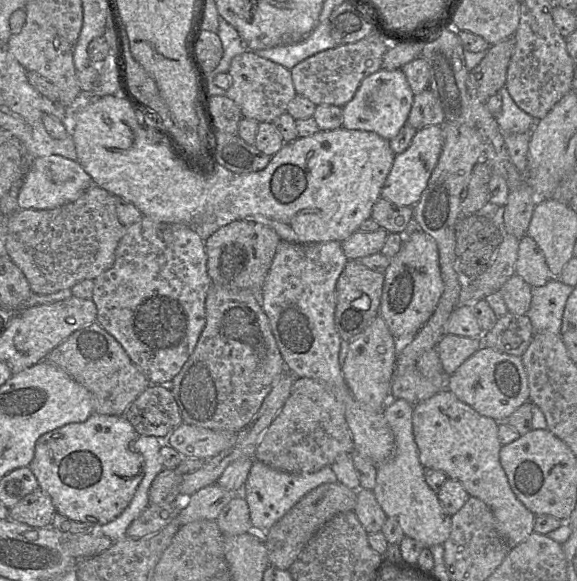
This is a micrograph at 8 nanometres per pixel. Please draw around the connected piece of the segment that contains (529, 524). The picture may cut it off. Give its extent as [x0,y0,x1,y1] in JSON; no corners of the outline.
[413,388,536,548]

